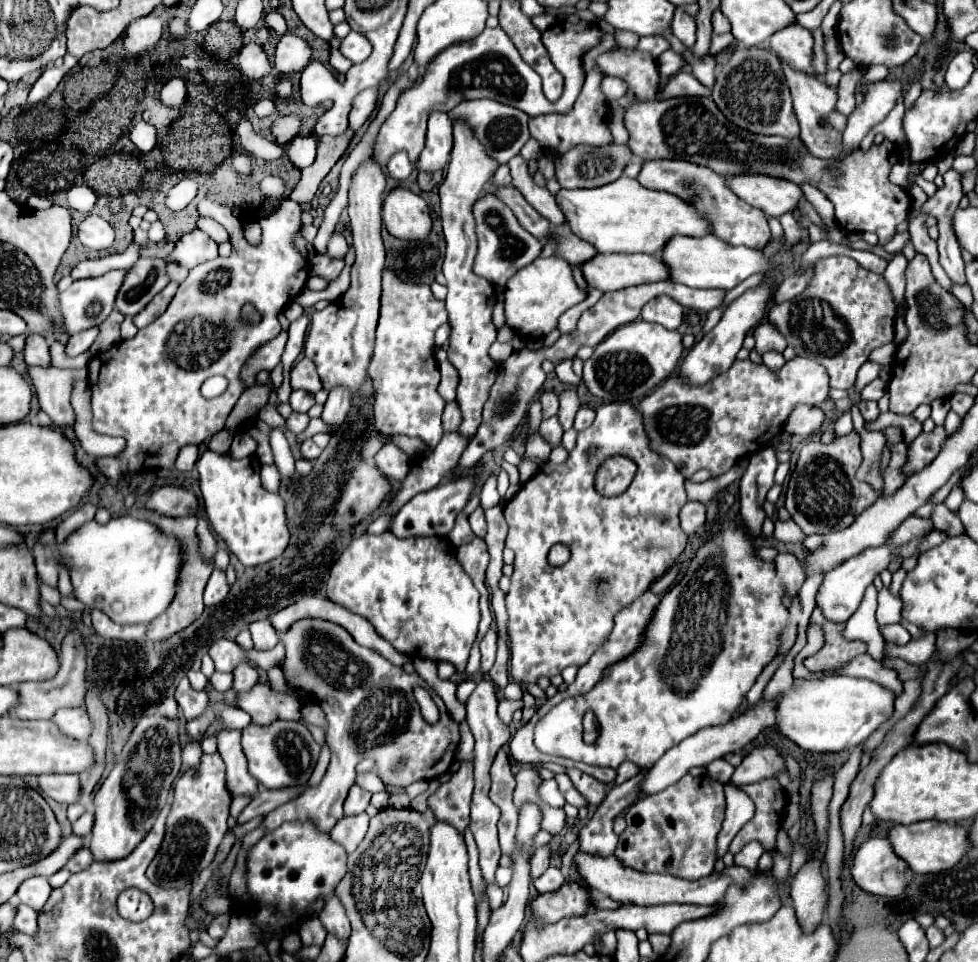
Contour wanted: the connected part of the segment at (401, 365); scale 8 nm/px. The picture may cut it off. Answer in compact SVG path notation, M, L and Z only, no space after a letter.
M386 269L382 277L382 307L376 331L376 349L368 369L374 385L374 427L382 433L420 437L430 447L440 443L442 411L446 401L438 393L440 371L434 357L434 333L448 321L444 301L438 301L430 285L408 283L394 269Z

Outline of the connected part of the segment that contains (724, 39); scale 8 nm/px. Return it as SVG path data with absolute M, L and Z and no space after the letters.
M713 33L710 46L710 55L716 55L716 53L720 53L720 51L722 51L724 47L728 47L732 41L734 41L734 37L732 37L730 33L721 35Z

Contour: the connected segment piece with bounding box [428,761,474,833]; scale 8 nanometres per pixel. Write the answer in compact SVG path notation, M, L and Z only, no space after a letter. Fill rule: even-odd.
M462 761L460 771L428 797L428 807L434 811L438 821L446 821L464 833L464 829L470 825L472 791L472 761Z

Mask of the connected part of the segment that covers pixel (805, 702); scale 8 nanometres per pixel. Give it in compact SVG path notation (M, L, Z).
M824 677L818 681L794 681L792 689L780 695L780 731L806 751L836 753L862 745L894 713L894 691L868 679Z

